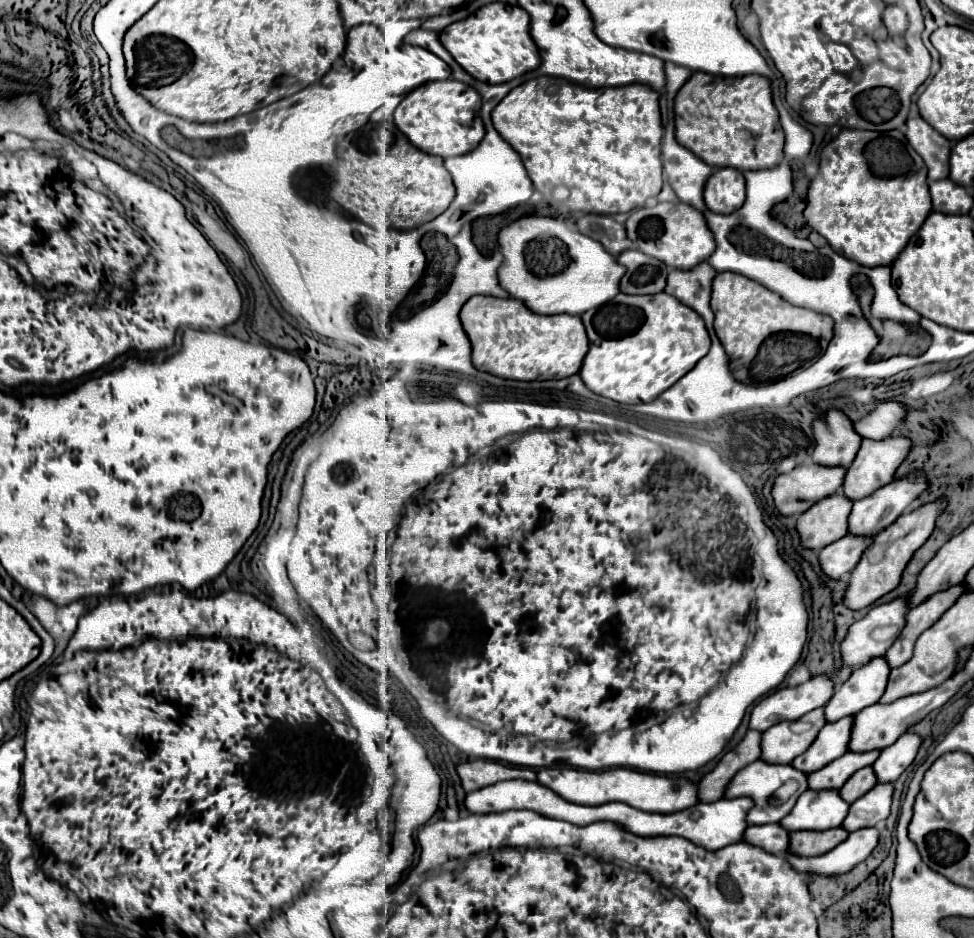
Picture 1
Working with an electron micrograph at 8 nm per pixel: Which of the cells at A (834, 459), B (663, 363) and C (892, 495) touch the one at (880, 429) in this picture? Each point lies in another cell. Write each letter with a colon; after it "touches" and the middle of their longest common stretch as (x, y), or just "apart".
A: touches (855, 431)
B: apart
C: apart

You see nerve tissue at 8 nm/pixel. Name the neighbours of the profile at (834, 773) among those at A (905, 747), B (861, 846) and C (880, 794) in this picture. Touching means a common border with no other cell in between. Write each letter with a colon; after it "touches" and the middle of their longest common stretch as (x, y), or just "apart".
A: touches (876, 759)
B: apart
C: apart

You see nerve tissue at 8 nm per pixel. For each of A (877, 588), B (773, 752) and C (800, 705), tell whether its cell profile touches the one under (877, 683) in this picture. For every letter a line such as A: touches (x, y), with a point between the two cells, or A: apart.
A: apart
B: touches (824, 715)
C: touches (830, 697)

